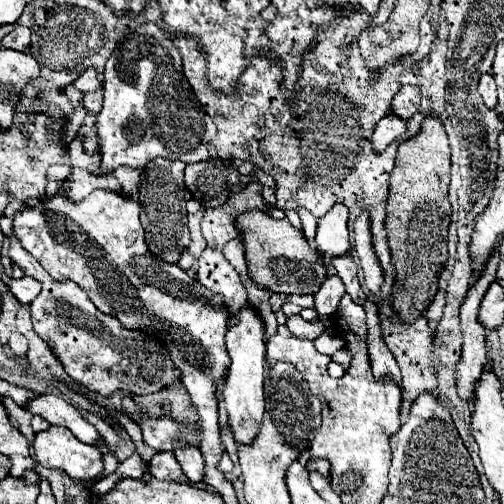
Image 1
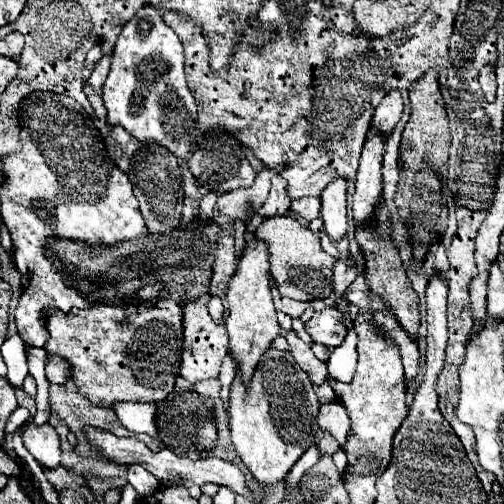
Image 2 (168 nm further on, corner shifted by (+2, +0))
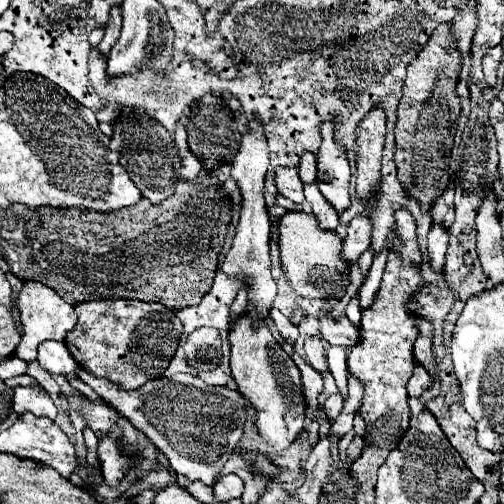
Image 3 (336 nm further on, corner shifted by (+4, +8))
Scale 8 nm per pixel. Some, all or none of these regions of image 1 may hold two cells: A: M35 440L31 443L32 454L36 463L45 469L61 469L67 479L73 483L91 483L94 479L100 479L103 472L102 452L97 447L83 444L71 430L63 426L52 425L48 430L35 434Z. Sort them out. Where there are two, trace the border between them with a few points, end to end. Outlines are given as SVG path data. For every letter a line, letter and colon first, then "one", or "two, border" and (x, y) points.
A: one

